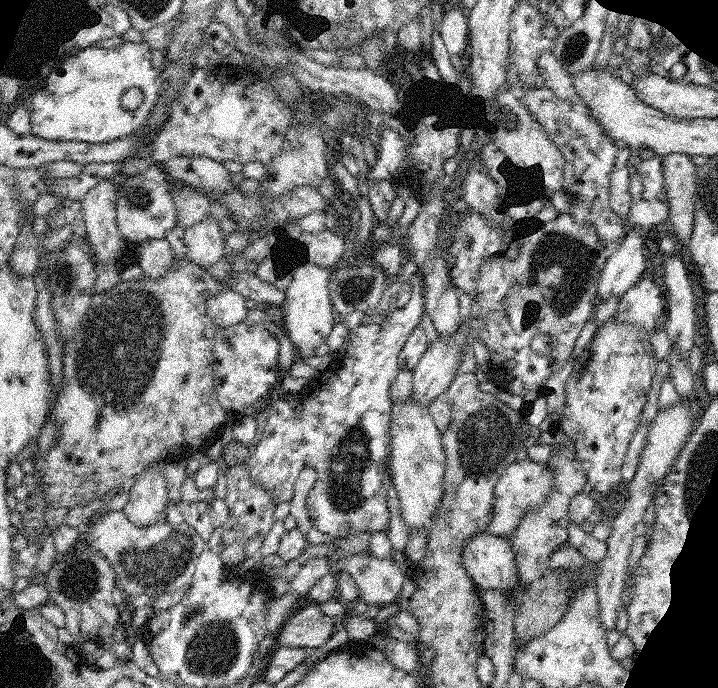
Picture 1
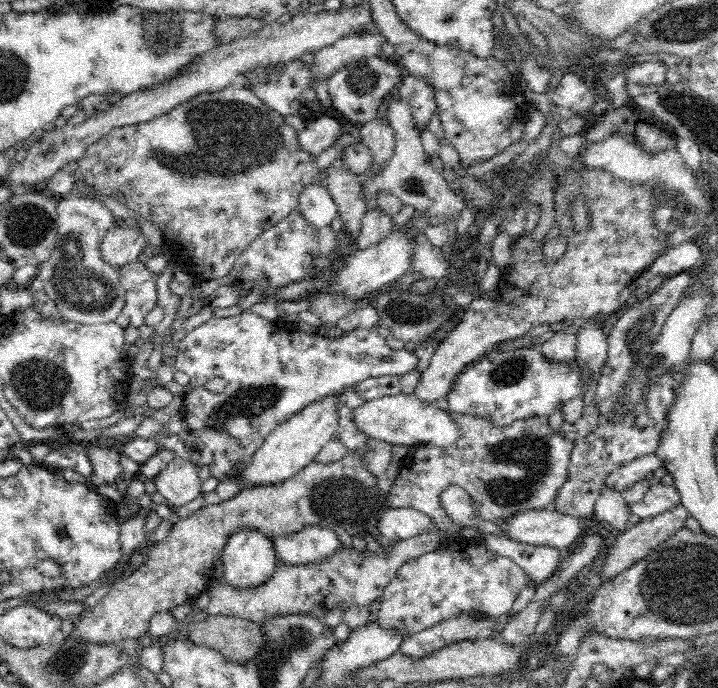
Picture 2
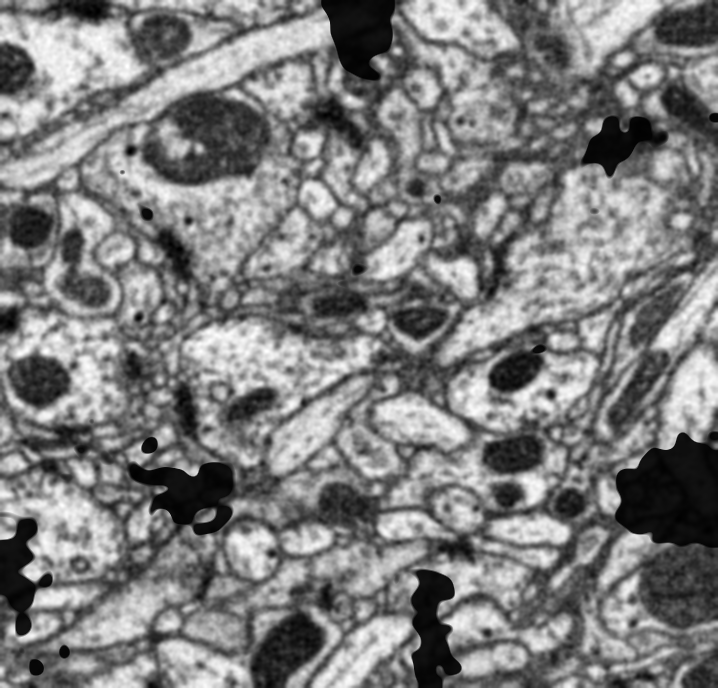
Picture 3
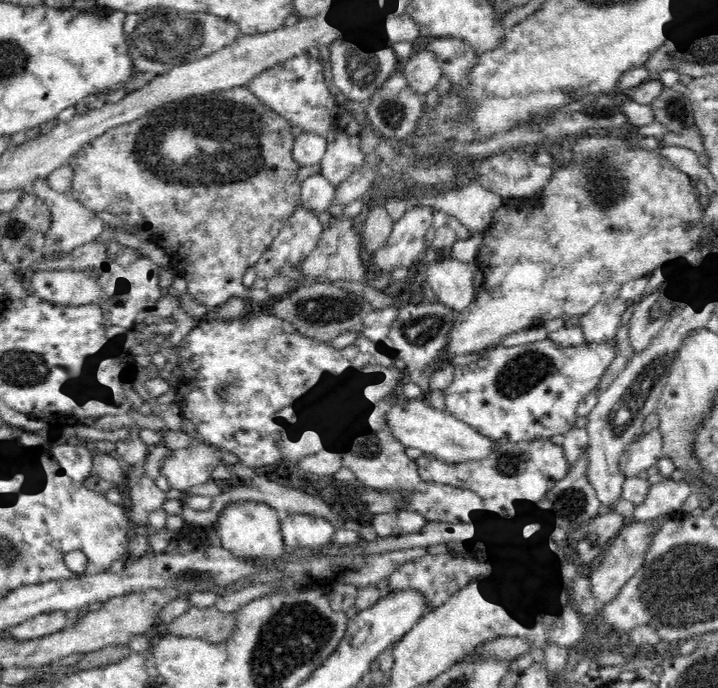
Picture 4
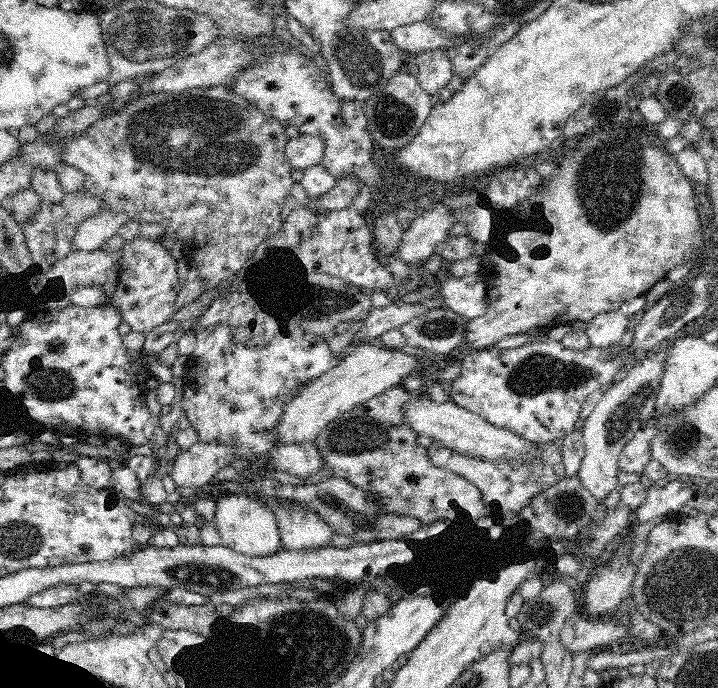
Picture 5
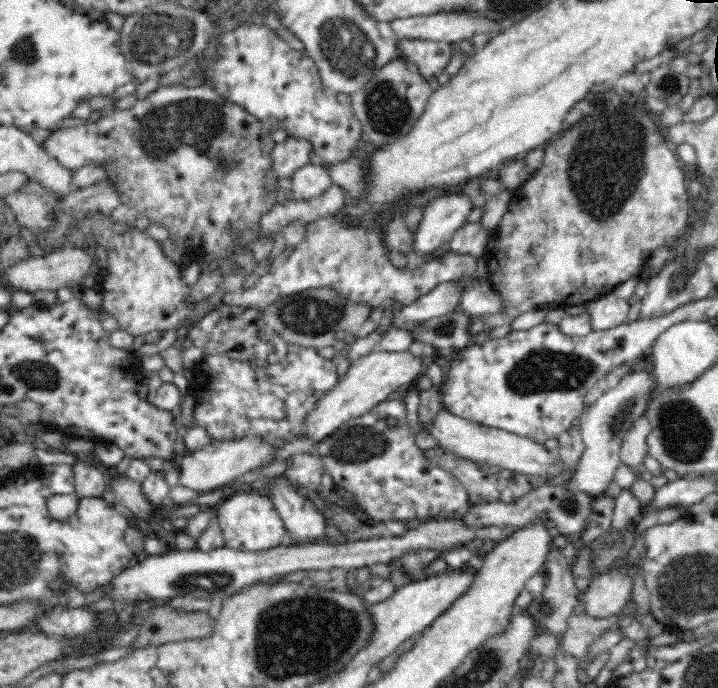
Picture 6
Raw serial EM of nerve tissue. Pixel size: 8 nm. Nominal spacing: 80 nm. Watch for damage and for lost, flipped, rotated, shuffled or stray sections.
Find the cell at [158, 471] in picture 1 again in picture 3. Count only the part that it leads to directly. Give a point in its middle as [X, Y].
[118, 249]

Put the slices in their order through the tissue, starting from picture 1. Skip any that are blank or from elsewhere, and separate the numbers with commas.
1, 2, 3, 4, 5, 6

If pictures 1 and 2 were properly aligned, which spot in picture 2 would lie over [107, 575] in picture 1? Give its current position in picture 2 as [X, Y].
[45, 246]

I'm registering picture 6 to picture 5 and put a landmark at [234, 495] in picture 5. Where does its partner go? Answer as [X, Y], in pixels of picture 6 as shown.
[241, 498]

